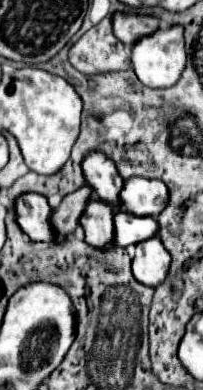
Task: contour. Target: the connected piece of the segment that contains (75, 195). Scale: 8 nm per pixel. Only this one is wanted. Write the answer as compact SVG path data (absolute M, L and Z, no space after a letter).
M81 187L77 191L73 191L71 195L65 195L61 205L57 209L53 209L51 213L51 227L57 231L57 237L67 237L71 235L77 225L79 225L79 217L87 205L87 201L91 199L93 191L91 187Z

